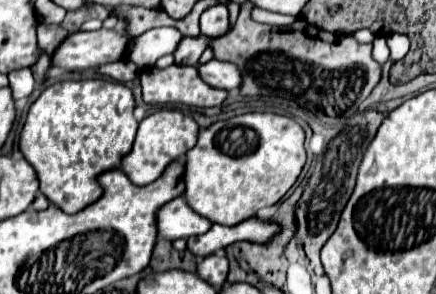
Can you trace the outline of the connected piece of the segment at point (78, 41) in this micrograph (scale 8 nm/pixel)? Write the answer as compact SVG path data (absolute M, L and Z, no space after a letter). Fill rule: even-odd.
M76 31L70 33L52 53L52 65L66 71L84 71L124 57L128 37L118 31Z

